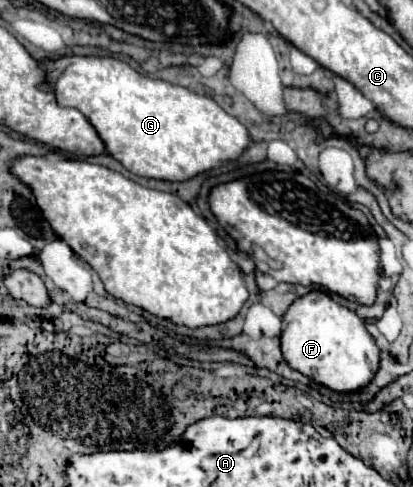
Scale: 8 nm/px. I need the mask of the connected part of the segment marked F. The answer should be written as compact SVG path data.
M323 291L299 297L283 317L281 351L289 367L337 393L365 389L379 369L379 347L355 311L335 303Z

